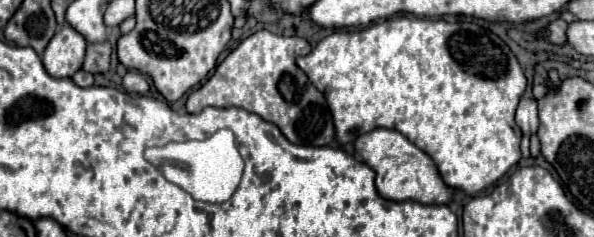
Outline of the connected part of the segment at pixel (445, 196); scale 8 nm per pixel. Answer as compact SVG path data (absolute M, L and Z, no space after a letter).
M378 128L370 134L364 134L356 140L356 152L360 158L376 170L376 182L378 192L386 200L402 202L402 200L416 200L428 206L448 204L452 198L452 188L442 180L434 160L424 154L420 148L416 148L412 142L408 142L406 136L402 136L396 130Z

